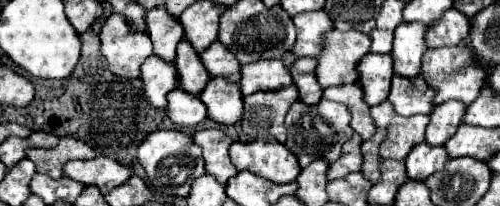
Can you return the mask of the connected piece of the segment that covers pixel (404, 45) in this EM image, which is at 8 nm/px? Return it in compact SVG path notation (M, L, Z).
M409 22L401 24L395 30L395 40L393 40L393 66L395 72L401 76L417 76L421 74L421 58L427 50L425 46L425 24L419 22Z

